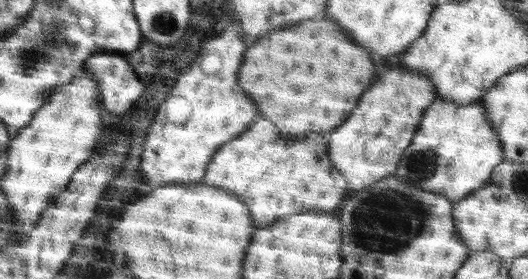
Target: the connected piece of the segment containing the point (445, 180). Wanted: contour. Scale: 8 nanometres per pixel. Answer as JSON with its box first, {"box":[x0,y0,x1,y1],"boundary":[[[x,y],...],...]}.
{"box":[394,99,503,204],"boundary":[[[436,99],[426,109],[394,174],[424,191],[447,197],[455,204],[484,187],[493,170],[503,161],[501,139],[485,115],[480,99],[470,105]]]}

